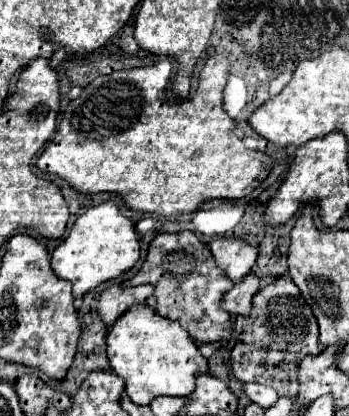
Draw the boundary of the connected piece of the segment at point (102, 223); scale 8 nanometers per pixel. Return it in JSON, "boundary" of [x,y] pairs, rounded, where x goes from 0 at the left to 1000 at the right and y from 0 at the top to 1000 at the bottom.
{"boundary":[[[298,483],[275,498],[258,498],[229,517],[201,555],[201,565],[155,599],[149,647],[166,666],[206,675],[212,714],[235,714],[275,685],[344,666],[355,651],[378,647],[401,623],[401,579],[390,560],[390,536],[350,517],[344,498],[327,483]]]}

